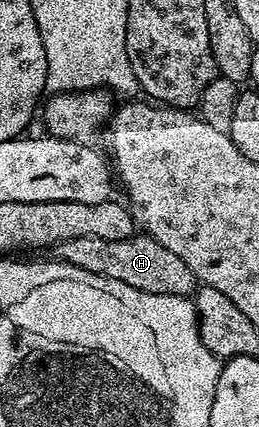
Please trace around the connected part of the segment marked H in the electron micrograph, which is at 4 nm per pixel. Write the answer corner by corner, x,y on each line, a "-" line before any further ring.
145,232
135,233
134,237
128,240
100,240
96,236
80,236
77,240
64,240
56,244
52,247
52,254
59,262
84,268
84,272
120,280
120,284
128,284
128,288
136,288
140,292
185,298
193,295
196,290
192,268
188,268
188,264
184,264
184,260
180,260
176,252
168,252
164,244
160,244

